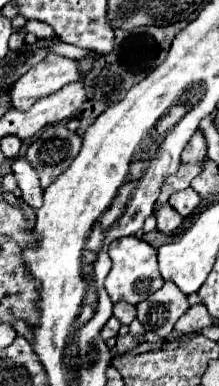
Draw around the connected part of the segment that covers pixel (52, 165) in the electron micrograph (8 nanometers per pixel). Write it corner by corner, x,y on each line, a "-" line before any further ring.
64,123
46,127
26,151
26,159
34,165
42,187
46,189
60,173
68,169
82,147
82,139
68,131

